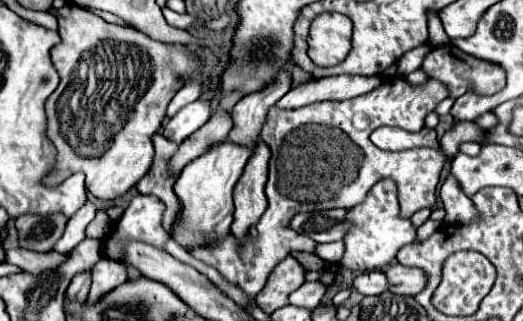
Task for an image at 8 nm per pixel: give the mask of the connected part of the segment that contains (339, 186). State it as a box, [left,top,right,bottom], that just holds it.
[190,75,448,305]

